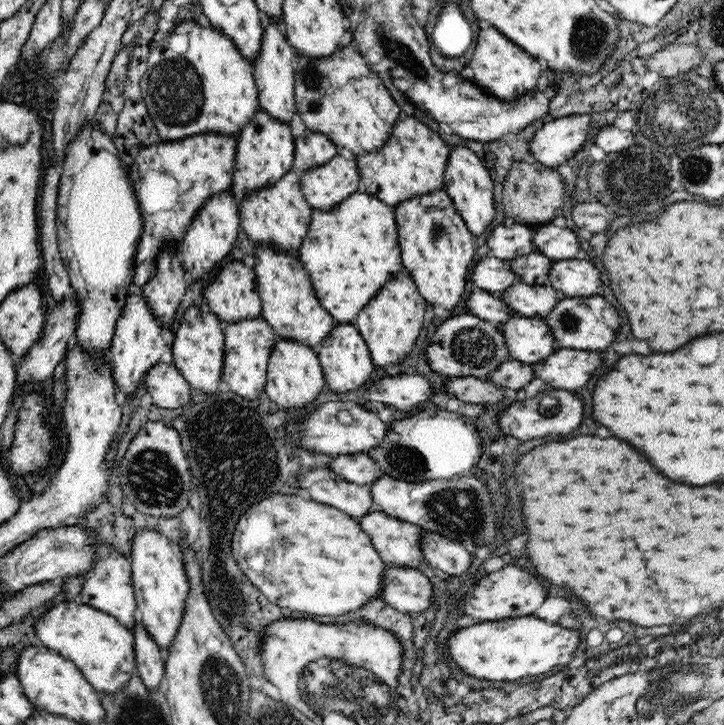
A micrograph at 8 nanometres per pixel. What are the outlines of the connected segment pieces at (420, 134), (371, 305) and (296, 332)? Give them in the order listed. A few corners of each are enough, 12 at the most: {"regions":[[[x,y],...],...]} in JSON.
{"regions":[[[401,117],[357,156],[358,191],[397,207],[445,188],[451,147]],[[404,268],[355,326],[375,367],[398,365],[427,302]],[[254,248],[263,319],[316,351],[338,324],[303,263]]]}

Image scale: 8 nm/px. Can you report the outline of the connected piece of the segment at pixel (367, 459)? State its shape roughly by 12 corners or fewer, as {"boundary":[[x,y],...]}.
{"boundary":[[365,452],[338,455],[330,469],[344,480],[371,486],[384,476]]}

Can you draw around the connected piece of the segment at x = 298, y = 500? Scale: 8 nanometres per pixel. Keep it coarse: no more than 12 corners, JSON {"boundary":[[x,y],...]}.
{"boundary":[[270,496],[232,552],[276,606],[342,616],[389,564],[359,519]]}

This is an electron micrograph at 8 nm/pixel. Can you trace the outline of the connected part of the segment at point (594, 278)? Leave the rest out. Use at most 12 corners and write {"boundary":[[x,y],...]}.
{"boundary":[[556,261],[551,285],[562,297],[602,294],[592,262]]}

